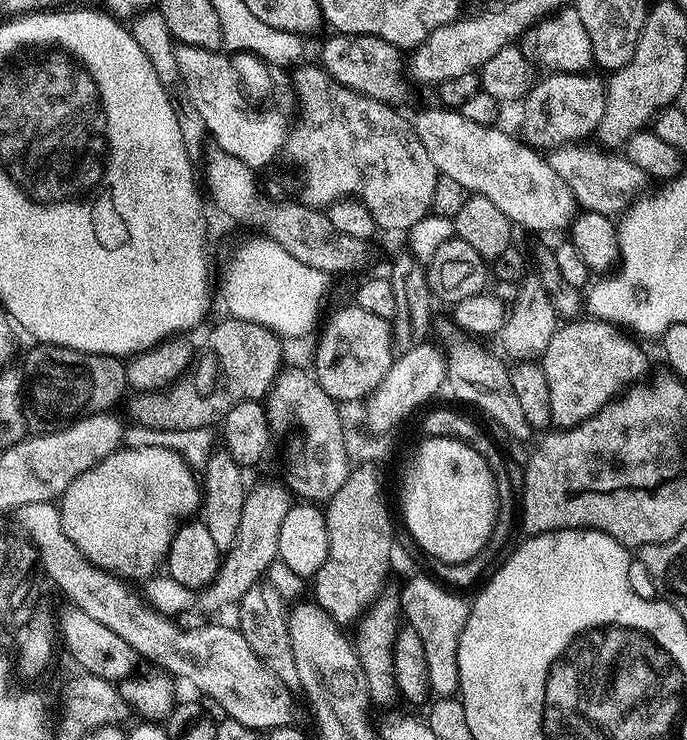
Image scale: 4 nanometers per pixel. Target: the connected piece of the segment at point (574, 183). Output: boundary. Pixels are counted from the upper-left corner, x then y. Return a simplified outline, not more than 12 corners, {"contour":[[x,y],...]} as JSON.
{"contour":[[586,142],[547,162],[583,211],[617,215],[646,177]]}

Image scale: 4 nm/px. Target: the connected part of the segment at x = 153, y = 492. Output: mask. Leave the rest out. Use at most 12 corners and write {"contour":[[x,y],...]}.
{"contour":[[121,447],[70,482],[62,530],[143,581],[202,488],[170,449]]}

